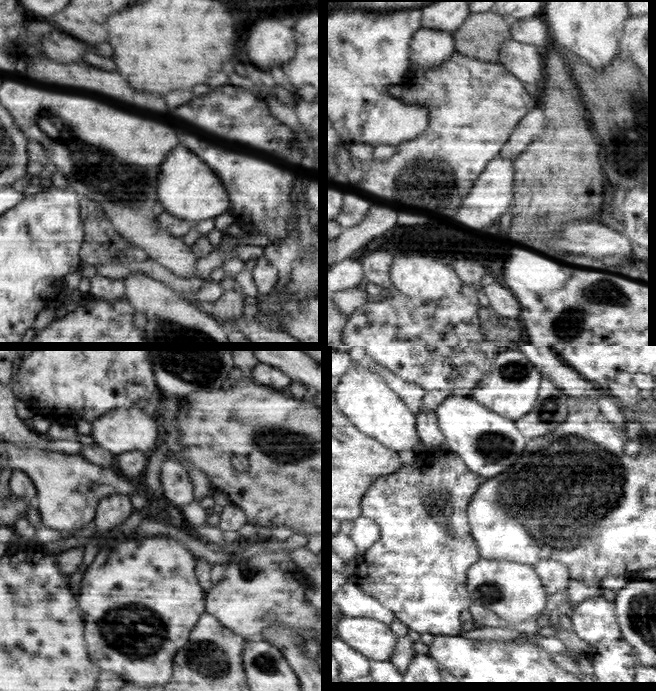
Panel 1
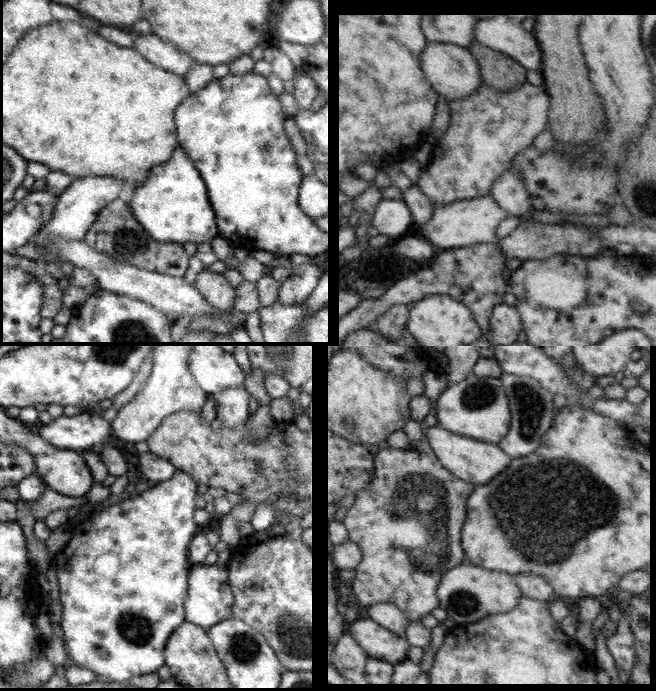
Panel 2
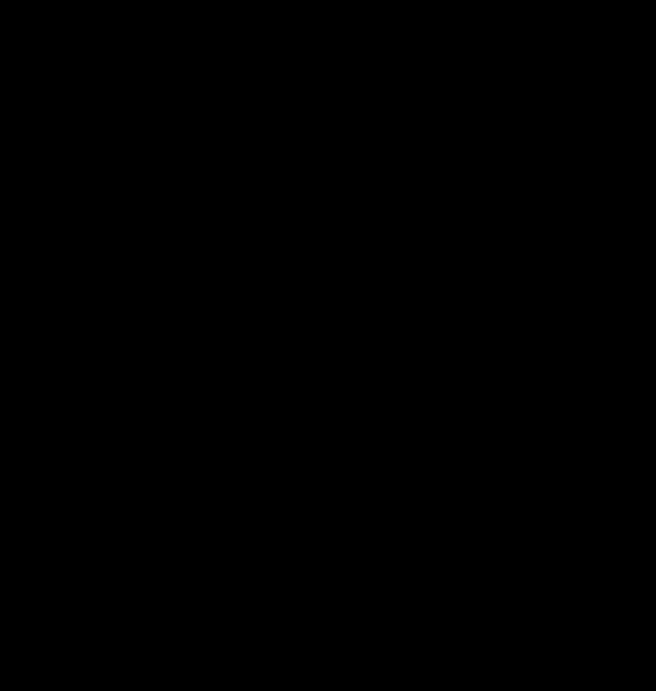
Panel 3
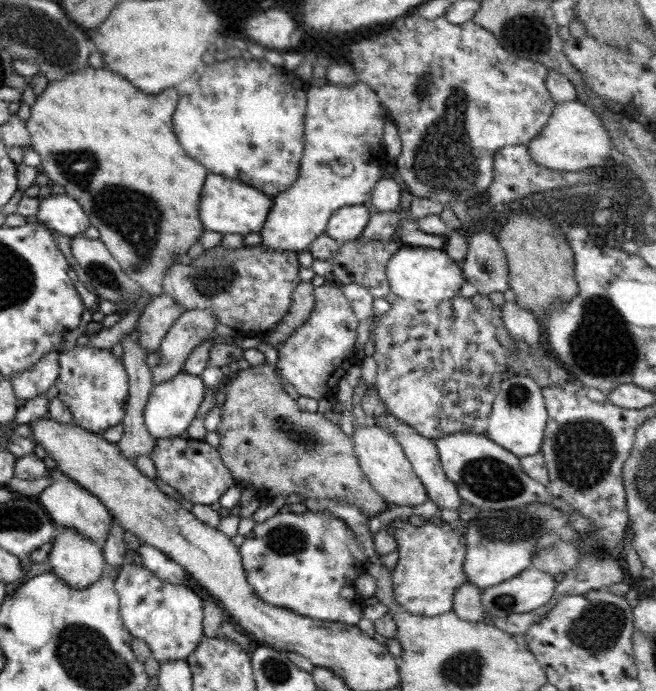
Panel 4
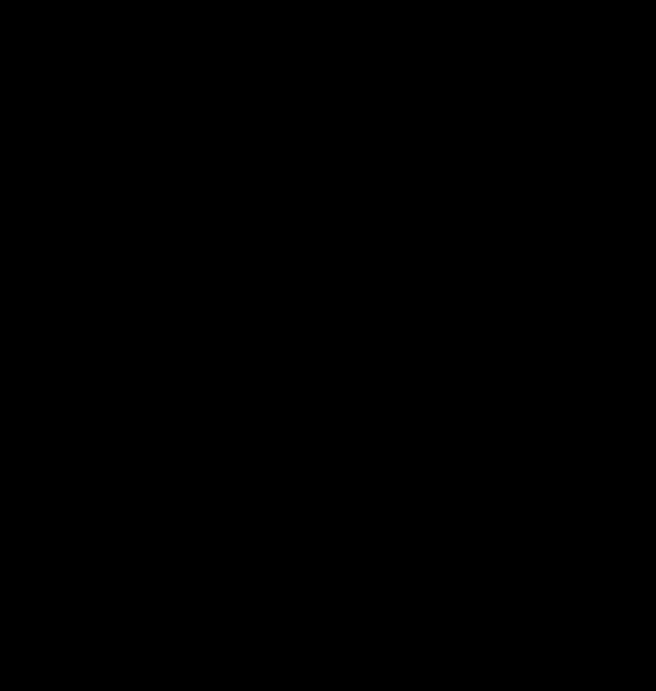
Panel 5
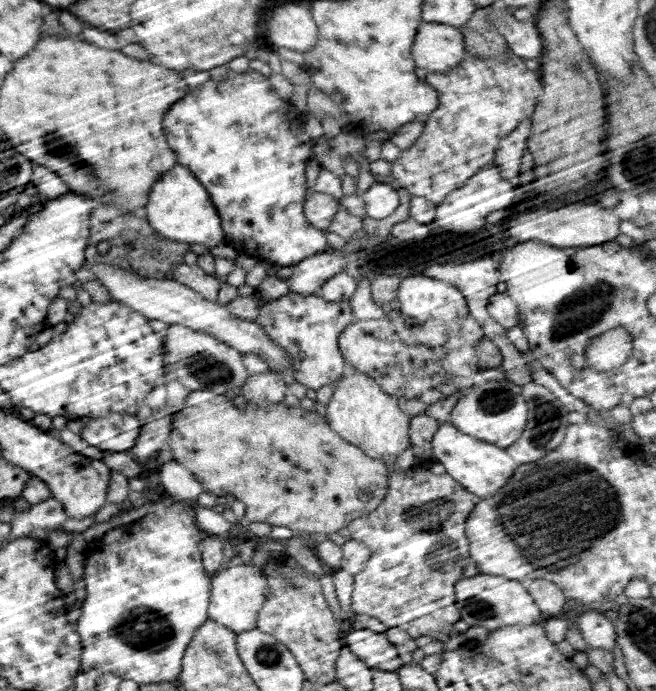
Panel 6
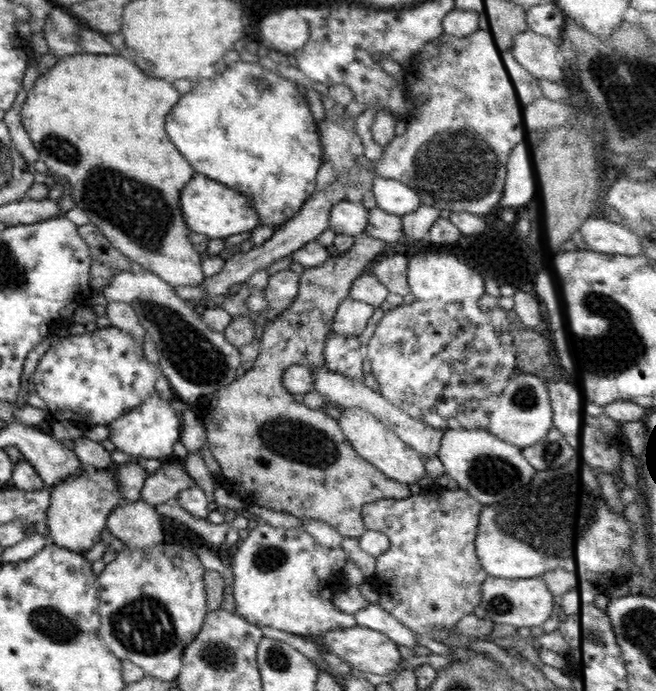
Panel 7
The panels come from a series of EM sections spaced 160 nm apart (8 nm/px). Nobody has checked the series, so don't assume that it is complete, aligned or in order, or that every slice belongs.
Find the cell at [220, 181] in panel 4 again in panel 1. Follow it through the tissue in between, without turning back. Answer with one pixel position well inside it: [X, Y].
[184, 188]

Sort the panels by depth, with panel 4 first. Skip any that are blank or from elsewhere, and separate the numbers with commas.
4, 7, 1, 6, 2

